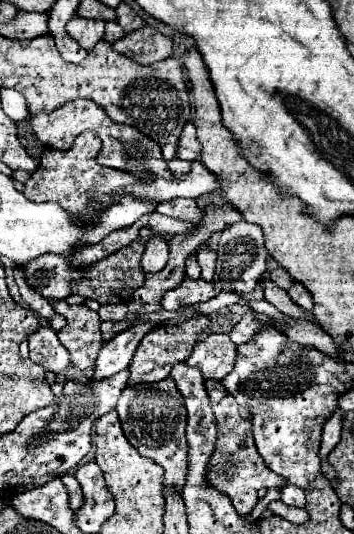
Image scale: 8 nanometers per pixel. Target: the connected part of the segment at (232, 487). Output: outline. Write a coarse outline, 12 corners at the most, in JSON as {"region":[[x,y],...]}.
{"region":[[231,396],[213,404],[217,442],[207,486],[239,514],[259,488],[283,486],[255,450],[251,414]]}

